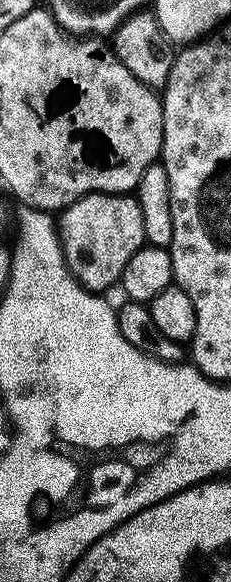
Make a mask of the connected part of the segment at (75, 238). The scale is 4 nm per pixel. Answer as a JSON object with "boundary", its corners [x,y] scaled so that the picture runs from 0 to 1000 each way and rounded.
{"boundary":[[[420,330],[286,357],[255,371],[264,421],[290,457],[385,502],[472,505],[519,490],[567,443],[632,424],[619,361],[576,333]]]}

